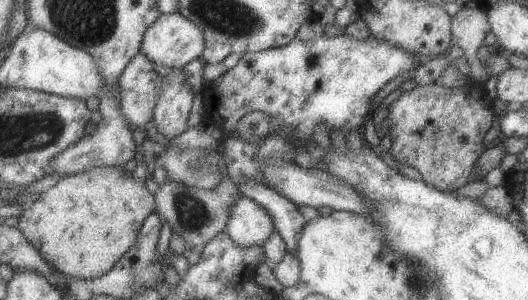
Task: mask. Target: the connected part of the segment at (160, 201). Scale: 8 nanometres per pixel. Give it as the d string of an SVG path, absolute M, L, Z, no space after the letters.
M228 176L223 178L223 182L213 190L187 188L183 184L171 182L171 180L164 180L163 183L158 185L157 191L153 195L154 212L162 217L165 223L168 223L173 234L183 239L185 250L182 256L187 259L189 264L195 263L203 246L215 234L224 231L228 220L229 206L240 196L239 190Z

